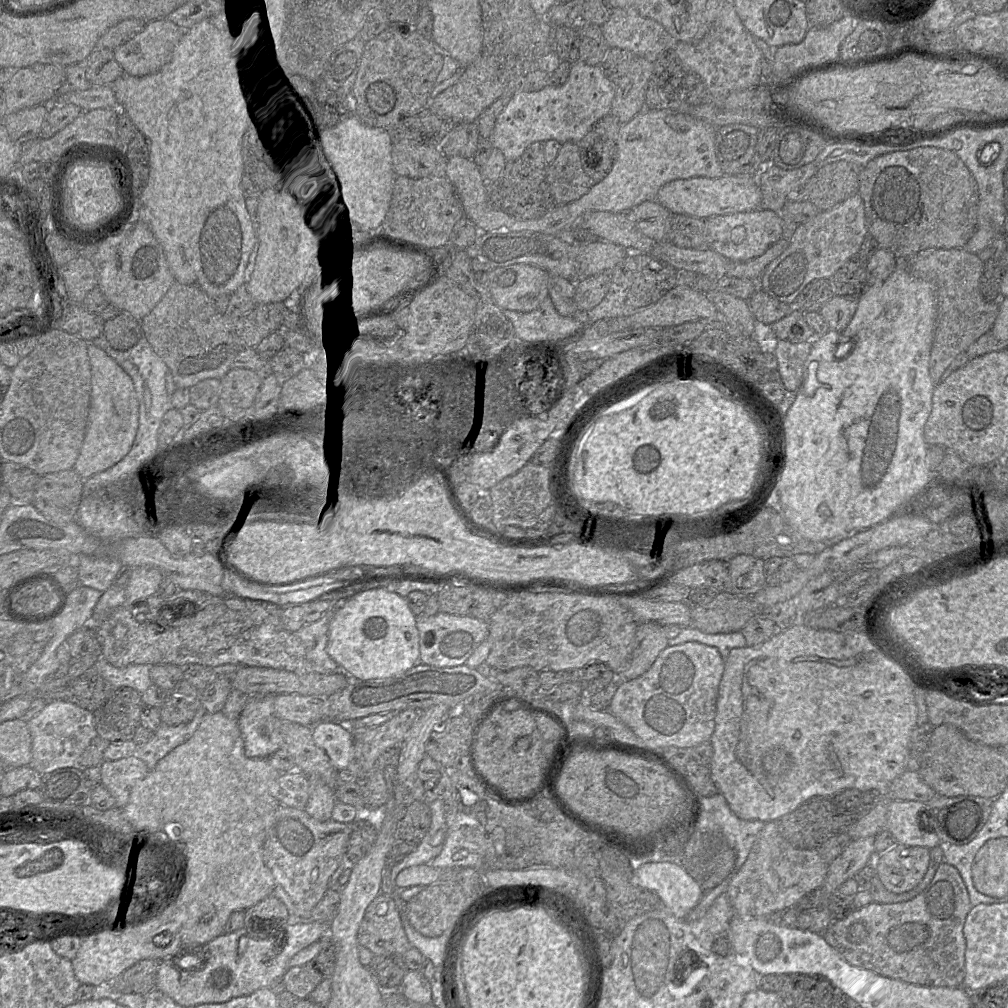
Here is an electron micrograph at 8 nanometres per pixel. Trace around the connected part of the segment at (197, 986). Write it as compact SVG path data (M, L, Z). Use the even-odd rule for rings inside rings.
M301 921L295 924L285 924L285 928L277 934L273 933L273 930L263 934L271 934L271 936L268 939L255 939L244 927L232 933L224 932L206 945L201 946L202 949L207 949L214 956L214 962L204 962L204 956L200 954L199 959L201 962L195 967L185 968L179 965L175 962L179 960L176 956L173 960L160 961L156 989L165 993L177 1004L185 1007L200 1004L224 1003L232 998L250 995L260 988L268 988L275 979L283 977L289 968L289 961L294 955L312 943L327 937L328 924L316 921Z

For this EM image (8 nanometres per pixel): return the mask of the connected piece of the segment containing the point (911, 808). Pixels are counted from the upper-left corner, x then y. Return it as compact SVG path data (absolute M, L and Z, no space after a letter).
M892 800L888 804L886 830L897 844L928 849L938 846L940 840L937 834L922 830L928 829L927 817L921 820L925 811L928 811L925 802Z

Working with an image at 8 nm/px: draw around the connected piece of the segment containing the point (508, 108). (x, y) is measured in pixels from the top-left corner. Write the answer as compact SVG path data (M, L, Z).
M580 61L571 64L569 76L564 84L553 87L547 85L535 92L517 91L497 116L489 141L494 149L502 152L506 162L521 158L527 147L535 142L544 143L555 140L560 144L566 142L579 143L591 127L611 112L611 104L615 96L616 86L607 80L599 66L589 66Z

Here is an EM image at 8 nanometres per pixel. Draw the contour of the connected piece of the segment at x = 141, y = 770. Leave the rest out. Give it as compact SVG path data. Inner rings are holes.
M134 755L114 761L103 760L100 769L101 783L114 797L118 808L127 804L131 789L150 771L146 763Z

